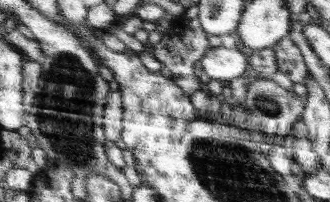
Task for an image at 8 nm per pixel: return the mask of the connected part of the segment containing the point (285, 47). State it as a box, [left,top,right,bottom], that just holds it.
[272,35,311,83]

